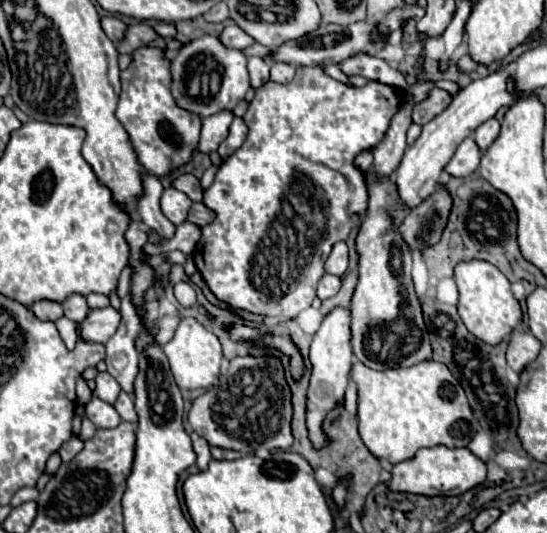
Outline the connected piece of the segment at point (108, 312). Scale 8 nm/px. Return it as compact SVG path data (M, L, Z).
M112 307L106 309L94 309L88 313L84 321L78 323L80 339L86 343L106 343L114 331L118 329L120 323L120 313L114 311Z

